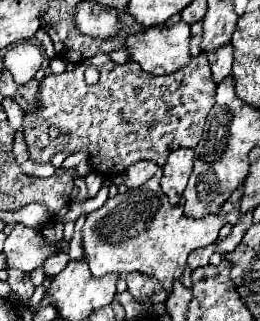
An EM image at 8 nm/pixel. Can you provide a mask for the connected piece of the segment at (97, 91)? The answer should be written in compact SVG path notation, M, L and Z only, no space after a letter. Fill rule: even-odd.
M197 55L193 57L185 67L171 75L151 75L139 67L139 63L125 63L117 65L113 61L107 61L103 67L99 67L99 81L95 85L87 85L83 79L83 71L87 65L93 65L97 61L83 61L75 71L65 71L61 75L47 75L41 81L41 91L39 91L39 109L31 111L23 117L23 127L25 127L25 141L29 145L29 153L37 163L47 163L51 157L59 151L87 151L89 153L89 163L91 169L101 175L101 177L115 177L127 167L131 167L137 161L149 159L155 161L159 167L165 165L167 155L173 149L179 147L195 147L203 135L203 125L209 115L209 111L215 105L215 89L217 85L213 83L211 69L207 55ZM59 127L61 135L57 139L49 137L49 129Z

